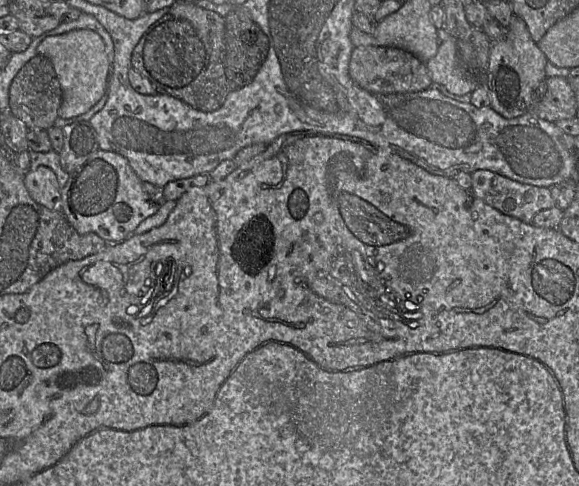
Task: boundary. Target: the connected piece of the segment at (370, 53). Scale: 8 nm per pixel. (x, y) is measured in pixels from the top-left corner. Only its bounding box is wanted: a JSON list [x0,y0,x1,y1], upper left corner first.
[349,47,433,93]

